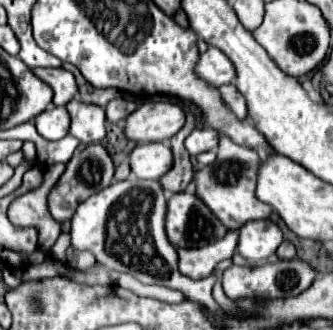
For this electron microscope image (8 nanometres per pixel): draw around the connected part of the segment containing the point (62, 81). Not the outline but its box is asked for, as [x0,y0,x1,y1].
[32,68,78,106]

